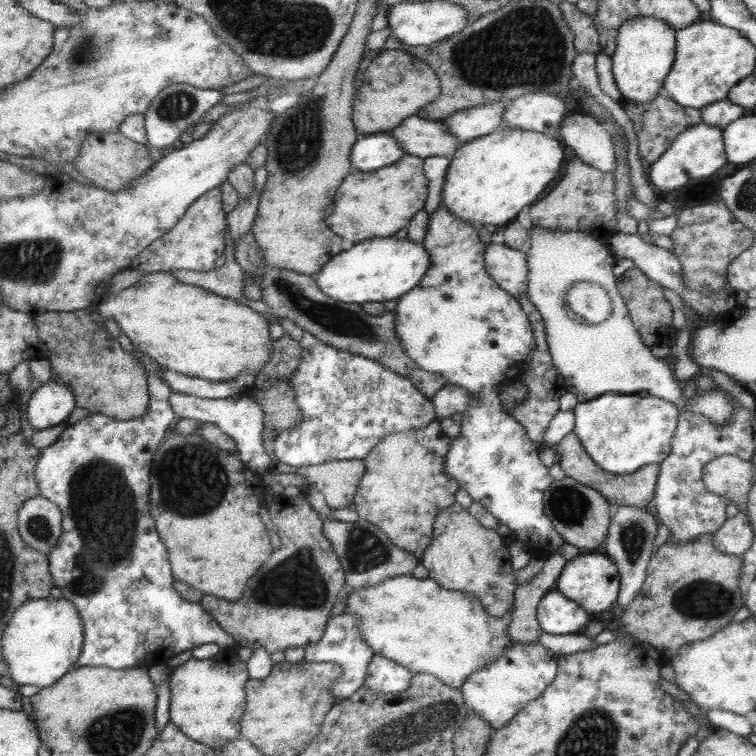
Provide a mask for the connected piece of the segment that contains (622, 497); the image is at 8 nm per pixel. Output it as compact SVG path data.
M573 431L566 434L554 447L556 463L559 464L565 477L575 479L577 482L594 488L599 494L603 494L612 505L629 505L634 507L648 508L649 502L654 498L654 488L657 484L658 469L657 463L642 466L635 473L611 474L603 470L586 453L578 436Z

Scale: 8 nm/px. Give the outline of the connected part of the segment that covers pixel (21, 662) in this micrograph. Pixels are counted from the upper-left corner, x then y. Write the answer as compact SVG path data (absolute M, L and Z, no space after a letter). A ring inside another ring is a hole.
M47 597L26 602L18 608L14 618L5 630L2 647L5 660L10 664L11 674L16 684L33 685L40 689L52 686L74 664L82 652L82 642L85 640L82 618L79 618L76 606L66 598Z

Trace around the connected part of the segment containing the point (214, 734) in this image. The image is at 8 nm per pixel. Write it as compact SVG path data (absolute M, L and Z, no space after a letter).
M220 647L215 656L207 659L194 659L192 656L182 665L173 668L169 684L168 715L184 735L203 743L209 751L225 746L240 738L240 720L245 704L246 663L237 660L235 650Z

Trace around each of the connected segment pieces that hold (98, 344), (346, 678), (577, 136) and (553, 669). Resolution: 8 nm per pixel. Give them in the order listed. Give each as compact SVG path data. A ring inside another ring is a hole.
M95 303L85 308L71 311L46 312L35 317L39 327L43 359L50 362L50 380L61 382L69 386L74 395L74 406L85 408L90 414L111 415L118 420L131 420L146 416L150 395L148 392L147 370L137 359L123 351L121 344L117 343L109 331L106 330L105 320L98 313Z
M343 612L339 616L330 618L326 629L322 634L322 640L317 644L304 647L304 658L307 662L332 662L342 668L342 676L331 683L329 690L332 695L343 700L352 696L358 689L362 688L368 672L368 665L374 656L374 650L365 642L357 630L357 616Z
M566 114L555 135L587 166L604 173L614 172L616 150L600 120L589 115Z
M538 642L516 643L508 652L467 677L459 688L466 706L477 718L488 722L491 728L503 728L532 700L537 699L557 673L557 655L545 650Z

